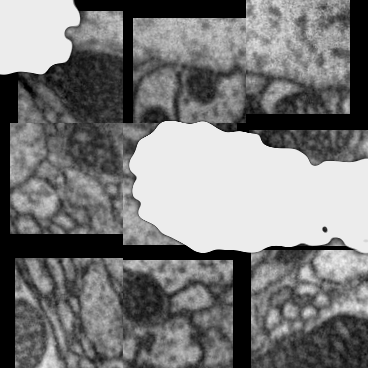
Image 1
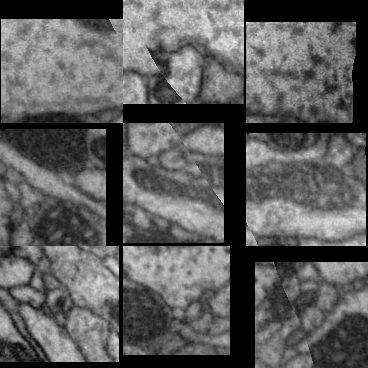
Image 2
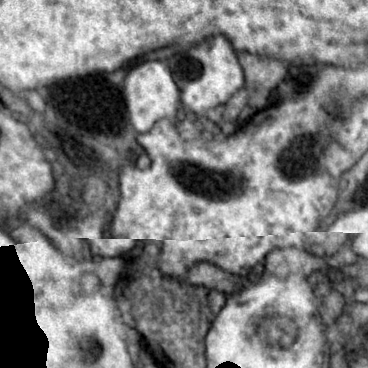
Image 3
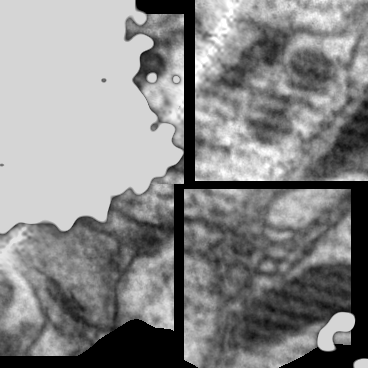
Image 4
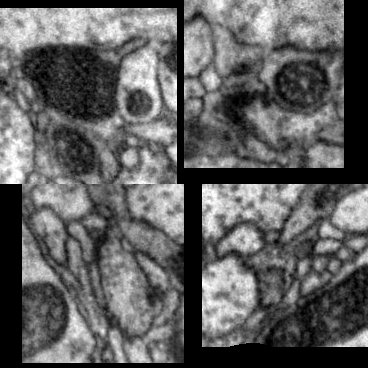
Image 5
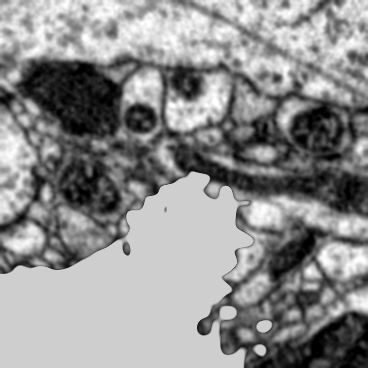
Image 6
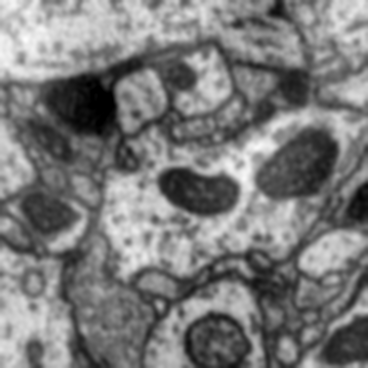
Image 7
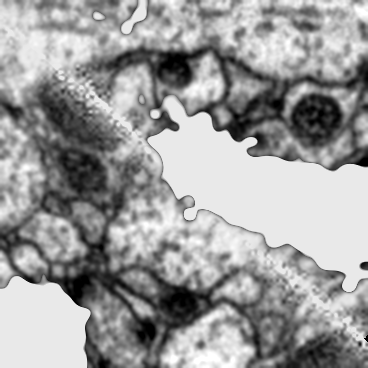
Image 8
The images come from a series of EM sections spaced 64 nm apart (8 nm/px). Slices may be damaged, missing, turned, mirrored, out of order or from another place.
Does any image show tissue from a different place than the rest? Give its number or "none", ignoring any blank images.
none

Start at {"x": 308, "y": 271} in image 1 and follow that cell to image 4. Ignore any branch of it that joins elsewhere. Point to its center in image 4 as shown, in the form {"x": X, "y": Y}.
{"x": 277, "y": 236}

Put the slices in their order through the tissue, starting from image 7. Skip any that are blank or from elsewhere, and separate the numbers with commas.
7, 3, 4, 8, 5, 1, 6, 2

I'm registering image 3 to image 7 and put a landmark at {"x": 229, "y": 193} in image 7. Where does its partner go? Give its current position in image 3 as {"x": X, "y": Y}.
{"x": 245, "y": 181}

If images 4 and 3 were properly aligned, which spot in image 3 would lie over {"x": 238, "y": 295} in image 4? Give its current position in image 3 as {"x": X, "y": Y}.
{"x": 334, "y": 324}

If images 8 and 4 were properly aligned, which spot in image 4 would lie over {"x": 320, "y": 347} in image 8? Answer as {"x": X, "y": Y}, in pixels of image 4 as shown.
{"x": 275, "y": 295}

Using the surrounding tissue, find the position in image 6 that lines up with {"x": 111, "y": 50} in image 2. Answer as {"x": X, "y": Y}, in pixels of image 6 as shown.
{"x": 133, "y": 2}

